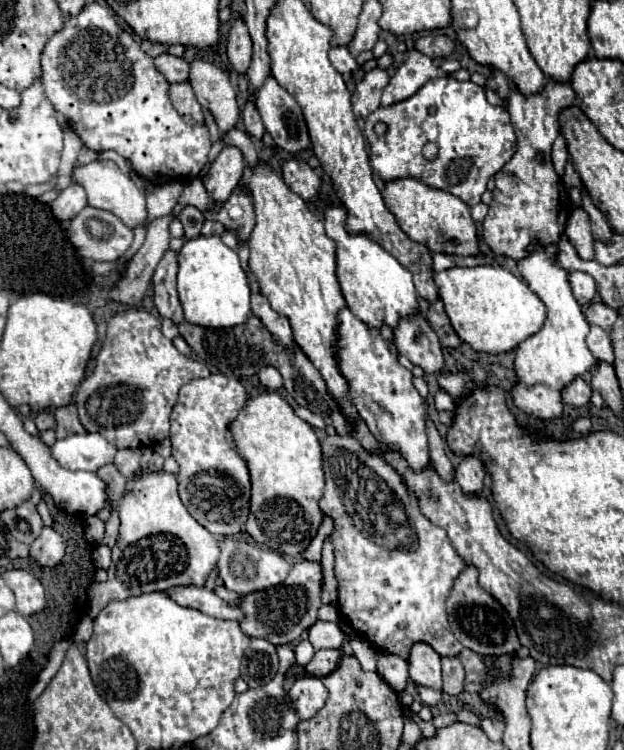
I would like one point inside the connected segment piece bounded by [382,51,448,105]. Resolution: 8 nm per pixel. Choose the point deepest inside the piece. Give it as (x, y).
(418, 69)

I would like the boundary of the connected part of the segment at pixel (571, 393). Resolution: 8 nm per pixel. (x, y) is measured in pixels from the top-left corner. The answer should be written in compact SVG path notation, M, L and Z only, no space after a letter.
M576 377L570 385L566 385L562 389L562 401L568 405L574 405L574 407L586 405L590 401L590 395L592 395L592 389L582 377Z

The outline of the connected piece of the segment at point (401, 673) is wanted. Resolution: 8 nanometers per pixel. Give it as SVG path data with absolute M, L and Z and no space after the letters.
M376 651L376 657L378 657L378 673L384 677L384 681L396 691L396 693L402 693L408 685L408 663L396 655L390 655L390 653L380 653Z

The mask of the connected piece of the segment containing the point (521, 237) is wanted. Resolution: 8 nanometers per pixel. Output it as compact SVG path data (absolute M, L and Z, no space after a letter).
M548 81L544 91L524 97L518 91L510 91L506 103L514 131L516 151L512 159L498 171L494 199L484 219L484 241L496 255L506 255L514 261L526 255L526 247L532 239L542 243L558 241L572 211L572 203L562 179L556 175L550 159L554 139L560 135L560 115L566 107L576 103L574 89L568 83Z

